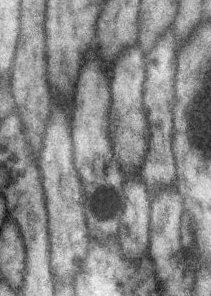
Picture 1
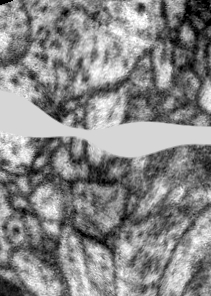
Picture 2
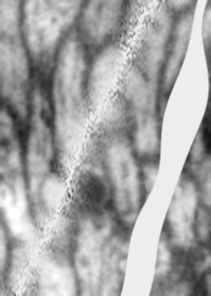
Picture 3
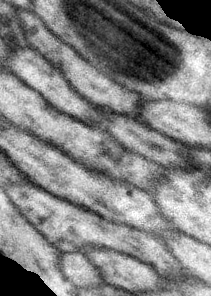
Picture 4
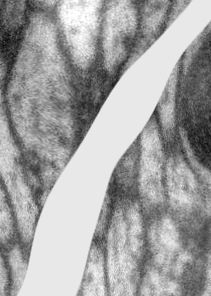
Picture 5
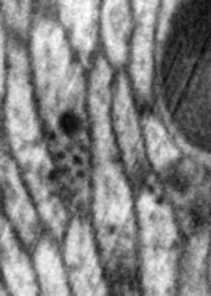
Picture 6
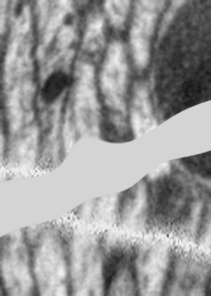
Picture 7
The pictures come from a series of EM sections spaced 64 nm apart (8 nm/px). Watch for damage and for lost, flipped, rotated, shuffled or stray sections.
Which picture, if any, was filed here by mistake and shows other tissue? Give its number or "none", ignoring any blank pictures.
2

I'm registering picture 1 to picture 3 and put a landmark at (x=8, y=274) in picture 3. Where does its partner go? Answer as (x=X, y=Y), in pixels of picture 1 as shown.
(x=26, y=268)

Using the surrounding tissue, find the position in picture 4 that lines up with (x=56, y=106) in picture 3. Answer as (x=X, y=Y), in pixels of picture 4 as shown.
(x=53, y=145)

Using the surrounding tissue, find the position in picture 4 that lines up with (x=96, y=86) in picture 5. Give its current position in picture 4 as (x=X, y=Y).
(x=62, y=115)

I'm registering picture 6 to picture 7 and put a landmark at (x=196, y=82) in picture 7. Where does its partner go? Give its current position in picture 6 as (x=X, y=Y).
(x=203, y=87)

